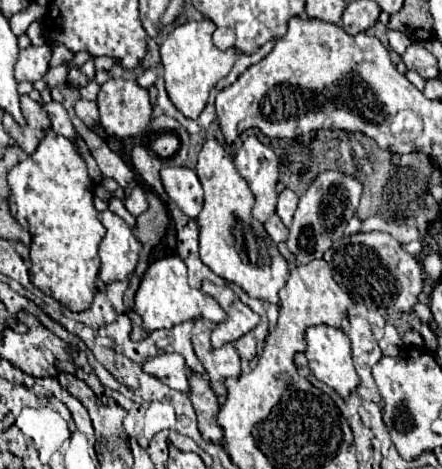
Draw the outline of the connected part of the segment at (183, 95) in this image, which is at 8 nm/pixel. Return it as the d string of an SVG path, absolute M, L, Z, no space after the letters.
M210 19L188 21L184 25L178 25L160 45L168 97L178 107L178 111L190 119L196 119L202 113L202 109L206 107L210 89L230 73L234 61L238 59L236 49L220 51L212 43L212 33L214 33L214 23Z

